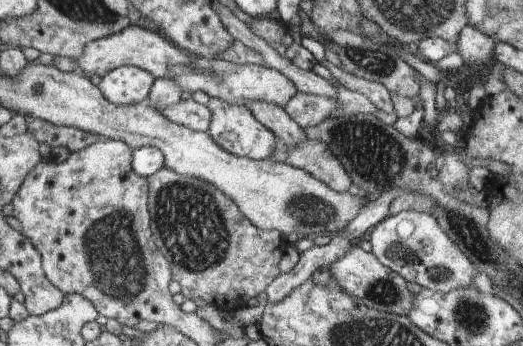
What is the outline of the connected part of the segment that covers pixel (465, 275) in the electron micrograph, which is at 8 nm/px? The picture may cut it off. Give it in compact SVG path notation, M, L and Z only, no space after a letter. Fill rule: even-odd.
M402 211L397 215L389 215L383 221L380 221L372 230L370 234L370 246L372 248L372 254L384 265L403 276L407 281L416 282L420 284L424 289L430 289L432 292L437 292L440 294L446 294L447 292L458 290L458 289L470 289L472 286L477 288L474 284L474 278L480 273L476 266L473 265L473 262L460 250L460 247L450 240L450 237L440 228L440 225L437 223L437 220L433 215L428 213L423 213L420 211Z

